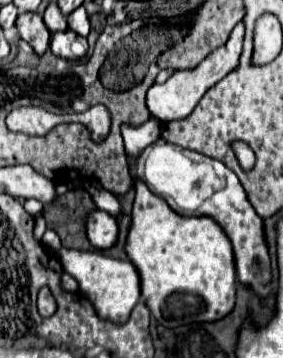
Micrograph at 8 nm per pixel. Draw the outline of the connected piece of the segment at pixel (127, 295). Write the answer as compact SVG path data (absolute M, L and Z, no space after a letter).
M61 248L57 252L57 258L63 266L63 272L71 274L77 280L79 292L91 302L91 306L95 308L95 314L101 320L107 320L113 324L125 324L133 306L139 302L139 274L131 262L113 260L97 252L79 252L69 248Z

